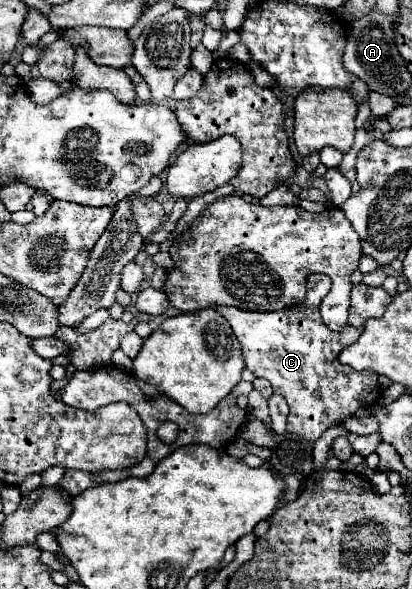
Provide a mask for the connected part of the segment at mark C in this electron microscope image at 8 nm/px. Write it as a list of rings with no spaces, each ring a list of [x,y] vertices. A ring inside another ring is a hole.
[[[312,274],[308,277],[305,305],[302,307],[282,309],[282,311],[274,311],[274,313],[254,313],[254,311],[240,311],[236,307],[216,307],[224,315],[224,319],[232,325],[232,329],[242,345],[242,353],[246,357],[246,367],[256,377],[268,379],[274,393],[278,393],[286,399],[286,403],[290,407],[288,425],[286,425],[288,433],[296,433],[312,443],[318,441],[326,429],[340,425],[346,417],[352,417],[360,407],[368,407],[368,405],[372,407],[378,403],[378,399],[380,399],[378,375],[374,371],[356,371],[348,365],[342,365],[338,361],[338,355],[344,347],[352,345],[360,337],[360,331],[364,331],[364,323],[372,317],[384,315],[388,303],[392,301],[392,295],[388,295],[382,287],[366,287],[364,283],[354,285],[348,325],[340,333],[334,333],[324,325],[324,321],[320,317],[320,309],[318,309],[320,297],[326,297],[329,291],[330,278],[322,274]]]

